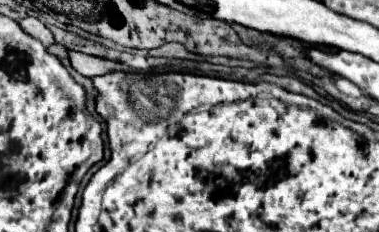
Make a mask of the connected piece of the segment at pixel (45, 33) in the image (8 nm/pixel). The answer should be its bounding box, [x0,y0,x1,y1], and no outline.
[20,17,54,47]

